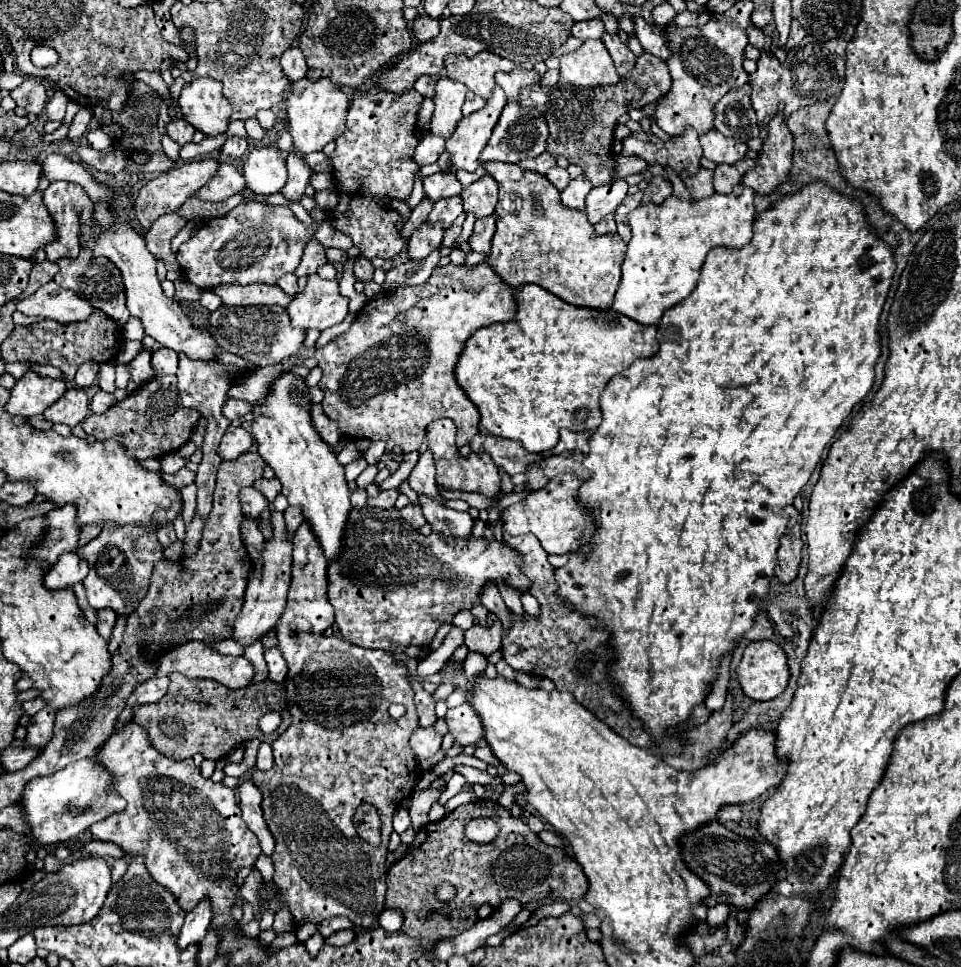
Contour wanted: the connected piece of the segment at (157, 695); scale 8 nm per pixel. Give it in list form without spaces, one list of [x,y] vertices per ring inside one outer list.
[[[150,677],[150,679],[146,679],[146,681],[144,681],[142,685],[138,685],[138,687],[132,691],[132,695],[128,697],[128,701],[126,701],[128,707],[136,709],[136,707],[140,707],[140,705],[160,701],[160,699],[166,695],[166,691],[168,691],[168,683],[170,683],[168,677]]]

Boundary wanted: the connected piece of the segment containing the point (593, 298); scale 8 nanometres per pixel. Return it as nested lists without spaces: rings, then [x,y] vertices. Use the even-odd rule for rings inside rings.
[[[498,161],[482,163],[482,167],[490,177],[496,179],[499,187],[499,199],[494,213],[496,233],[492,239],[492,253],[488,257],[488,265],[494,269],[494,273],[498,273],[498,277],[502,277],[502,281],[506,281],[510,287],[536,283],[566,303],[608,309],[620,283],[620,265],[626,253],[626,245],[620,235],[614,233],[612,237],[598,237],[594,227],[590,227],[586,221],[584,211],[574,211],[560,205],[560,191],[540,173]]]

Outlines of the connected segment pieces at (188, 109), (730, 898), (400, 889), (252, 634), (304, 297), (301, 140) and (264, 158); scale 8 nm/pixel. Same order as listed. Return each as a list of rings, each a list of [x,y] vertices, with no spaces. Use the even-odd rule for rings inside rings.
[[[196,77],[182,89],[178,103],[186,121],[204,135],[212,137],[228,129],[230,105],[222,95],[222,83],[208,77]]]
[[[712,821],[704,829],[686,835],[682,839],[682,855],[686,865],[710,885],[712,893],[704,899],[704,905],[708,907],[726,903],[736,909],[752,909],[758,897],[770,891],[770,887],[778,879],[778,871],[782,869],[776,849],[770,847],[770,843],[762,843],[758,839],[744,839],[728,831],[718,821]]]
[[[490,799],[460,805],[444,819],[424,825],[416,833],[414,843],[412,847],[408,847],[406,855],[388,867],[386,885],[388,885],[386,907],[396,907],[404,913],[402,931],[412,937],[422,937],[424,941],[450,939],[468,931],[476,923],[476,911],[482,905],[490,905],[496,911],[506,899],[516,899],[520,903],[530,903],[536,899],[580,899],[588,889],[588,881],[586,875],[582,873],[582,867],[572,859],[572,855],[566,849],[542,843],[538,835],[532,833],[522,819],[514,819],[504,807]],[[476,817],[490,817],[494,823],[498,823],[500,831],[492,843],[474,843],[464,835],[466,823]],[[444,881],[454,885],[456,889],[456,895],[450,901],[440,901],[436,897],[436,887],[442,885]]]
[[[272,511],[272,529],[274,529],[274,539],[266,543],[260,561],[250,571],[250,585],[244,595],[244,605],[240,615],[234,621],[232,639],[244,649],[256,643],[264,633],[274,629],[286,607],[286,593],[290,585],[290,567],[292,567],[292,543],[286,539],[284,517],[280,511]]]
[[[310,275],[306,289],[294,295],[286,309],[292,327],[324,331],[344,321],[348,315],[348,299],[338,293],[338,281],[326,281],[318,275]]]
[[[326,79],[318,81],[296,81],[290,85],[286,95],[286,125],[294,141],[294,151],[298,155],[308,155],[312,151],[322,151],[326,143],[336,141],[338,135],[346,129],[346,113],[348,113],[348,97],[346,93],[332,85]]]
[[[276,147],[254,149],[244,161],[242,175],[250,191],[262,195],[278,193],[286,183],[286,157]]]

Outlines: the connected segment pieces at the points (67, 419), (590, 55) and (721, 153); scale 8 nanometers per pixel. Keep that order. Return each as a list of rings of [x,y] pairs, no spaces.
[[[70,387],[54,405],[50,405],[44,417],[52,423],[64,423],[68,427],[78,425],[88,415],[88,397],[80,387]]]
[[[584,41],[578,51],[560,57],[560,81],[578,87],[600,87],[616,85],[620,77],[604,43]]]
[[[716,129],[702,135],[700,137],[700,143],[702,143],[702,151],[704,151],[704,157],[714,161],[714,163],[726,163],[726,165],[734,165],[738,163],[740,159],[746,157],[746,143],[738,141],[738,139],[728,139],[728,137],[722,137],[722,133],[718,133]]]

